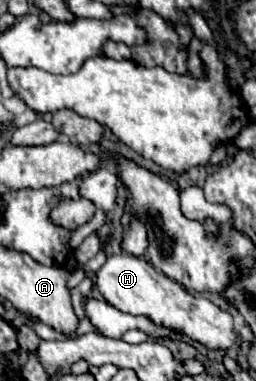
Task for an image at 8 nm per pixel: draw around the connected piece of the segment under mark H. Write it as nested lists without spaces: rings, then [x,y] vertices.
[[[112,254],[106,258],[104,266],[96,272],[96,286],[108,304],[118,308],[120,312],[148,316],[156,320],[156,324],[164,324],[166,328],[176,328],[178,332],[190,336],[192,340],[216,350],[238,350],[240,338],[234,332],[234,320],[228,312],[220,310],[206,298],[196,298],[188,294],[180,284],[166,278],[162,272],[156,272],[152,264],[144,258],[128,256],[128,254]]]

